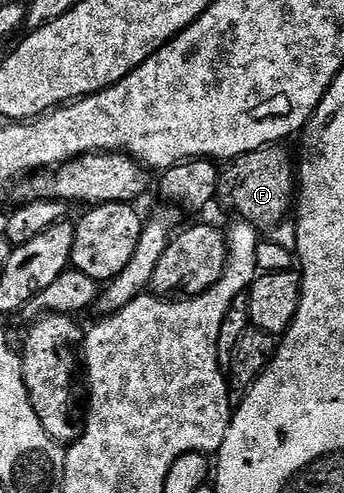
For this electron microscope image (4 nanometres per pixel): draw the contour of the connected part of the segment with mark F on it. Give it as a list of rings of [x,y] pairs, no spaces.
[[[280,144],[257,149],[253,153],[244,153],[232,163],[224,166],[219,177],[219,189],[229,200],[231,208],[237,212],[240,220],[256,225],[258,230],[272,231],[277,224],[290,216],[295,205],[297,174],[295,161]]]

